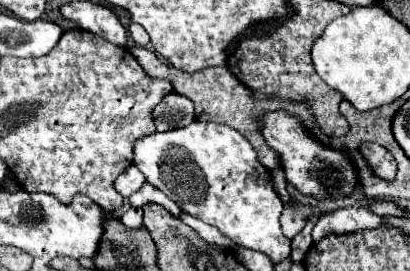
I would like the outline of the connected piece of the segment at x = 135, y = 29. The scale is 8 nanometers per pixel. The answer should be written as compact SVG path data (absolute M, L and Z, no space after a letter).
M131 23L131 27L129 27L129 33L131 33L131 37L135 39L135 43L137 45L141 45L141 47L145 47L145 45L149 45L149 35L141 29L141 25L137 25L137 23Z

